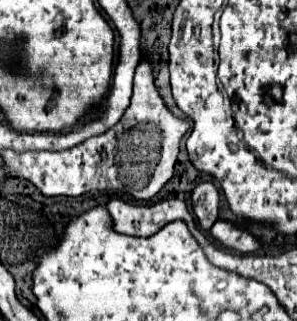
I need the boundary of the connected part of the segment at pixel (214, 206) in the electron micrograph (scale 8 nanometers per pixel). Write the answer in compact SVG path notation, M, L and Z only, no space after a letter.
M203 181L193 189L193 211L199 219L201 229L209 231L211 225L217 221L219 213L219 191L211 181Z

